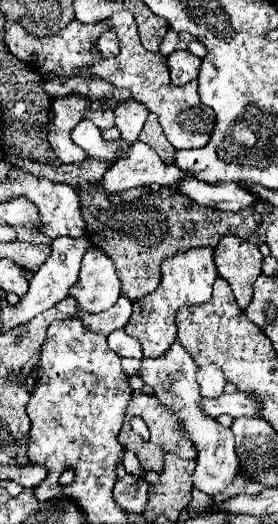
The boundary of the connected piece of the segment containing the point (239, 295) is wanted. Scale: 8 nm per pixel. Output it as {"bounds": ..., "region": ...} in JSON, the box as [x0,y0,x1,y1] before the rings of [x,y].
{"bounds":[214,236,262,310],"region":[[[232,236],[222,238],[220,246],[214,250],[214,262],[218,276],[230,284],[236,304],[244,310],[252,298],[252,284],[262,274],[262,254],[258,244],[236,240]]]}

